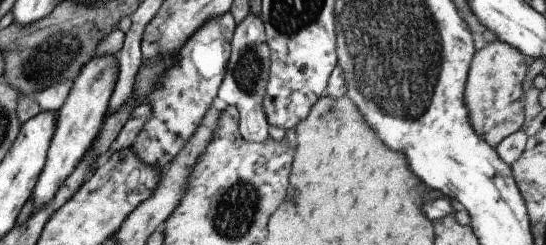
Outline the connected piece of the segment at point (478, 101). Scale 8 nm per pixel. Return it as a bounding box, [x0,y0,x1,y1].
[464,39,527,148]

